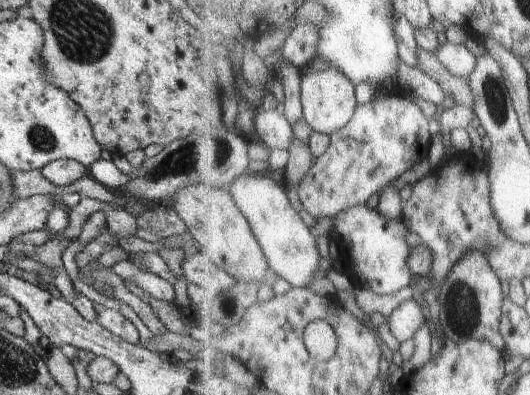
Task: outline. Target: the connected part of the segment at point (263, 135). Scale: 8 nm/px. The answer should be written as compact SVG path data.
M277 109L257 110L257 134L272 149L291 150L296 140L294 125L287 117L287 113L280 114Z

